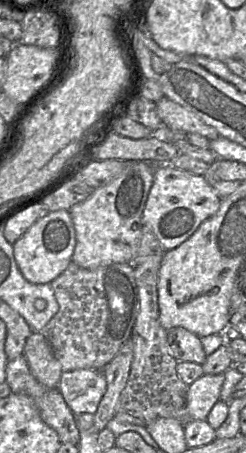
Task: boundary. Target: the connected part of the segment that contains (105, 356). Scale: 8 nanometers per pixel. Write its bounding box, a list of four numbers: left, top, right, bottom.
[41,261,140,372]

